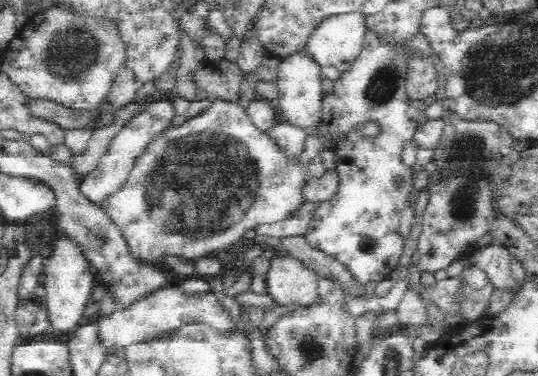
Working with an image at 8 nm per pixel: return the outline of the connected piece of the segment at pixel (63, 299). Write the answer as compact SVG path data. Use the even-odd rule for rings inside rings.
M61 235L55 241L50 258L44 260L42 277L49 329L55 334L54 340L66 341L78 329L84 309L92 302L91 294L97 284L97 277L78 244L66 235Z

